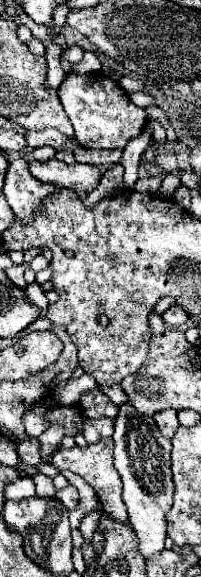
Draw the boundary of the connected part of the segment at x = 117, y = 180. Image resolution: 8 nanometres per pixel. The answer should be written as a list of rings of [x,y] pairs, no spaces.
[[[116,164],[112,170],[104,172],[104,176],[100,178],[100,184],[88,194],[88,198],[84,198],[86,206],[94,206],[100,198],[104,196],[116,196],[124,190],[122,186],[122,174],[124,174],[124,166]]]

